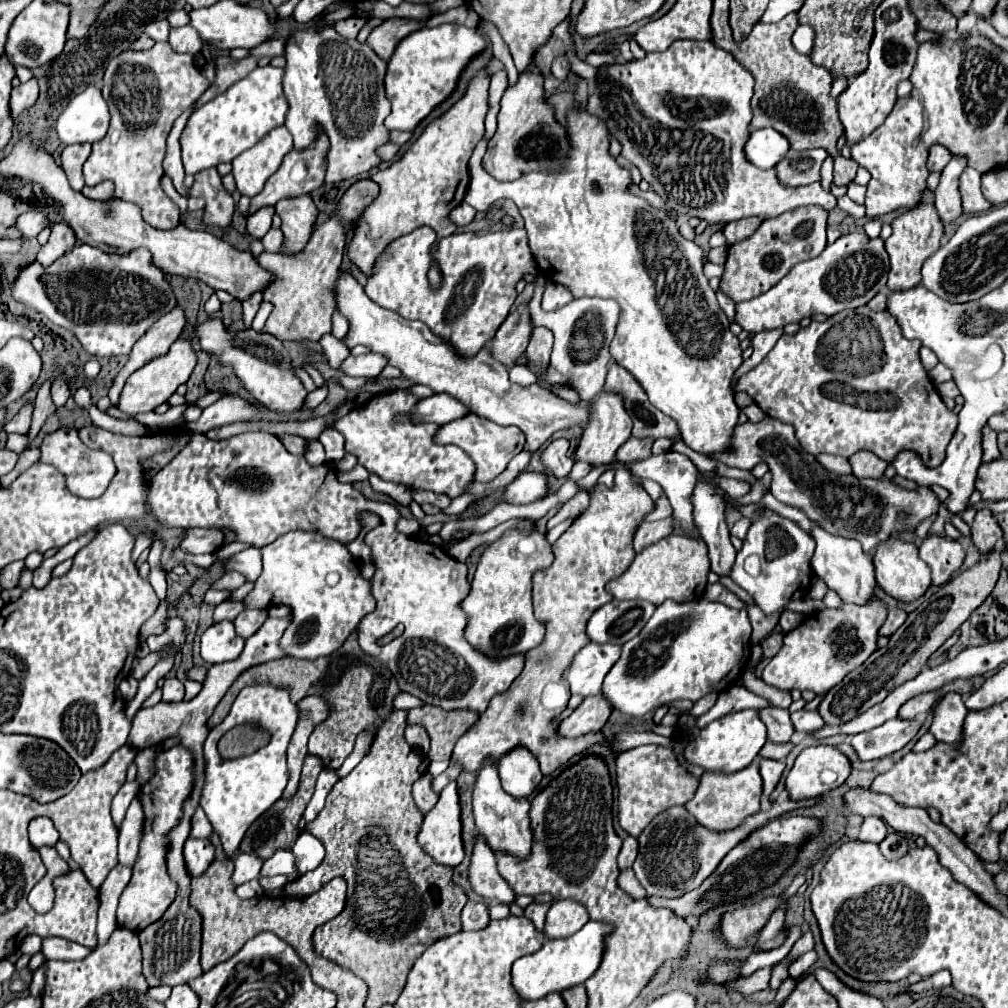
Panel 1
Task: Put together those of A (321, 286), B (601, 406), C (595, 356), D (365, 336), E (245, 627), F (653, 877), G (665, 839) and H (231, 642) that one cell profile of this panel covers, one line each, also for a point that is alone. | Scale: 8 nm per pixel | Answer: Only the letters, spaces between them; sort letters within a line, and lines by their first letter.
A
B
C
D
E
F G
H

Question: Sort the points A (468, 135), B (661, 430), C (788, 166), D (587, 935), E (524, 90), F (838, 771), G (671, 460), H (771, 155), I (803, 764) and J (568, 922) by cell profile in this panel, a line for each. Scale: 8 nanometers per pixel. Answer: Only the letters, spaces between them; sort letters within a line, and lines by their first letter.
A
B
C
D
E
F I
G
H
J

